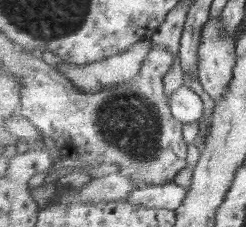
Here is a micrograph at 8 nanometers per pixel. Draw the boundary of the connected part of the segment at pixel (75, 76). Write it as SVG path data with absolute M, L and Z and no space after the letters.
M146 39L99 62L90 62L83 66L62 65L62 75L85 92L100 92L108 87L126 85L141 73L153 46L152 40Z

